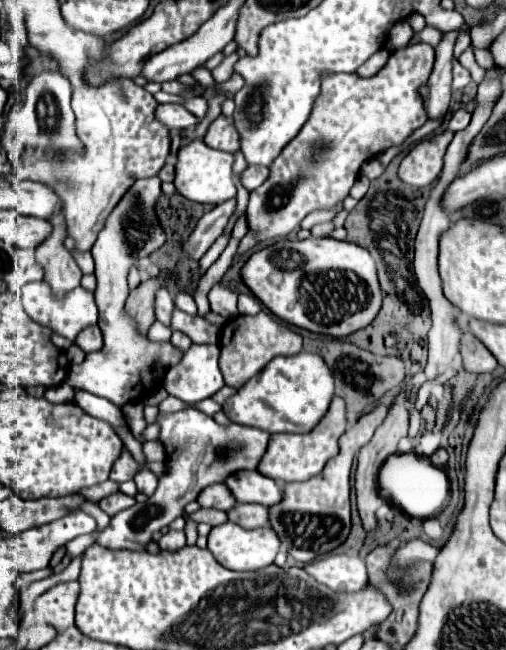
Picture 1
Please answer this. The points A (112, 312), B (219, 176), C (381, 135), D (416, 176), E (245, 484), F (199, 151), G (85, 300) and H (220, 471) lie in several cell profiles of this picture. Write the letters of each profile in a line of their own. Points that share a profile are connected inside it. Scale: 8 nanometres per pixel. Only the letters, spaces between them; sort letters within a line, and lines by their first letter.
A
B F
C
D
E
G
H

